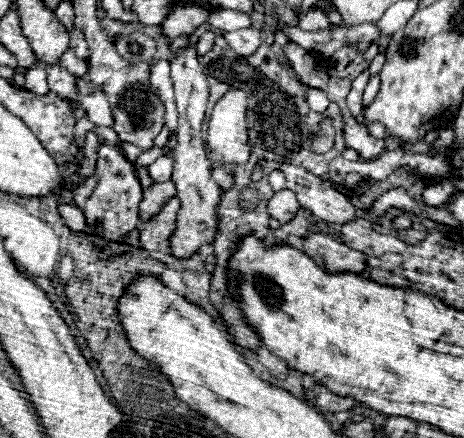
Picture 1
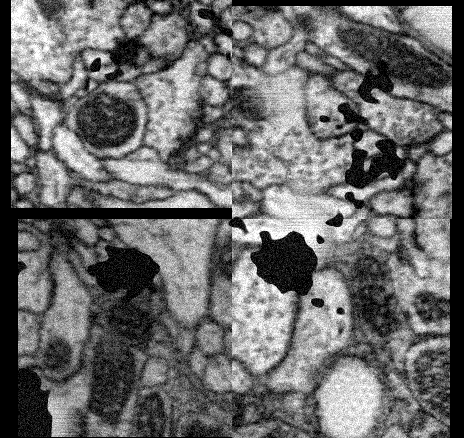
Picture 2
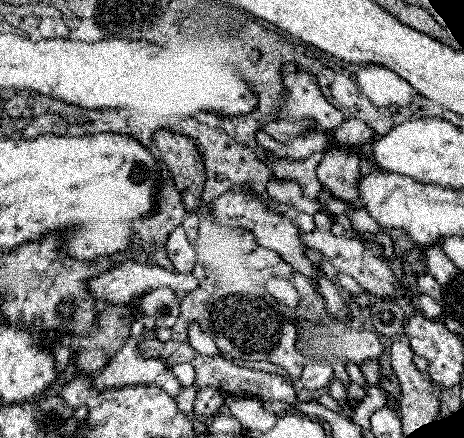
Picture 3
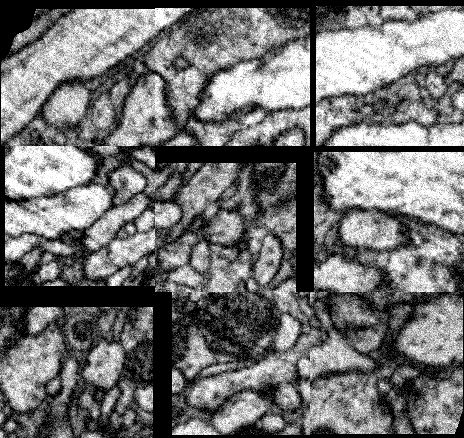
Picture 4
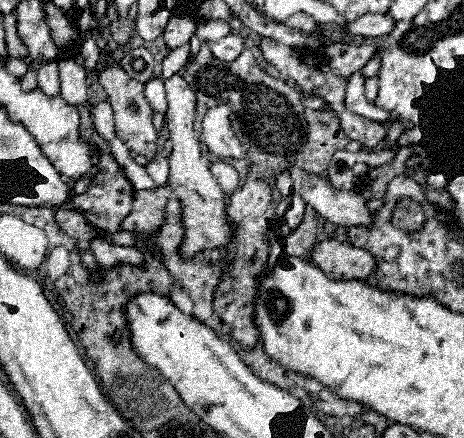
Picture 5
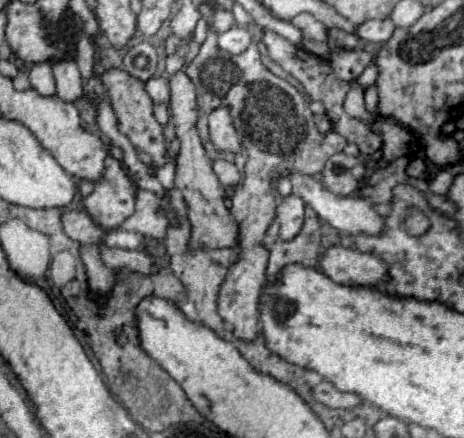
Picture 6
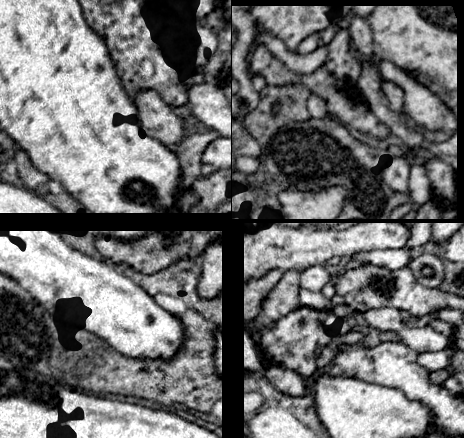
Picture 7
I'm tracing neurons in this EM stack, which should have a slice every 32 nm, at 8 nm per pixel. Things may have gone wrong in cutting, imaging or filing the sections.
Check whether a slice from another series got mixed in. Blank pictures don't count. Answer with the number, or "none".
2

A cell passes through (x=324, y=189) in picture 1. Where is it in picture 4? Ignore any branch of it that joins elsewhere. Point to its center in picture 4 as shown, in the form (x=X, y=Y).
(x=347, y=279)

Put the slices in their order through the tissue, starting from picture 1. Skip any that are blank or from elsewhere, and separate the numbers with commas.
1, 7, 5, 6, 3, 4

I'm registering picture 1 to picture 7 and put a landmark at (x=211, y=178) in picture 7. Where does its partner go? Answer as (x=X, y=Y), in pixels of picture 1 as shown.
(x=263, y=223)

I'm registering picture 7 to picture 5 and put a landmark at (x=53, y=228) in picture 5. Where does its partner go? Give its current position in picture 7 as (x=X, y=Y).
(x=283, y=400)

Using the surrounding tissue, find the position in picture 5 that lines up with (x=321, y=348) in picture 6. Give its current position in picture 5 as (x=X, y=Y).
(x=322, y=353)

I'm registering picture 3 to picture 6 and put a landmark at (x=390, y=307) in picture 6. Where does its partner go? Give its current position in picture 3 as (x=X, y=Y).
(x=51, y=224)

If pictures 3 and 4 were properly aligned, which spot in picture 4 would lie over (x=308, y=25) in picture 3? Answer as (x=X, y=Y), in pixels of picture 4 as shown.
(x=127, y=38)

